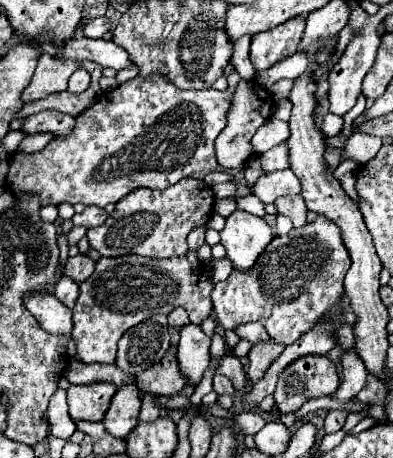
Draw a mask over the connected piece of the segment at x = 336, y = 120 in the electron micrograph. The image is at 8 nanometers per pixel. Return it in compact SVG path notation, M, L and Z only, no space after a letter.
M331 113L326 114L322 118L322 132L324 132L326 138L334 138L342 130L343 124L344 120L342 117L332 115Z

